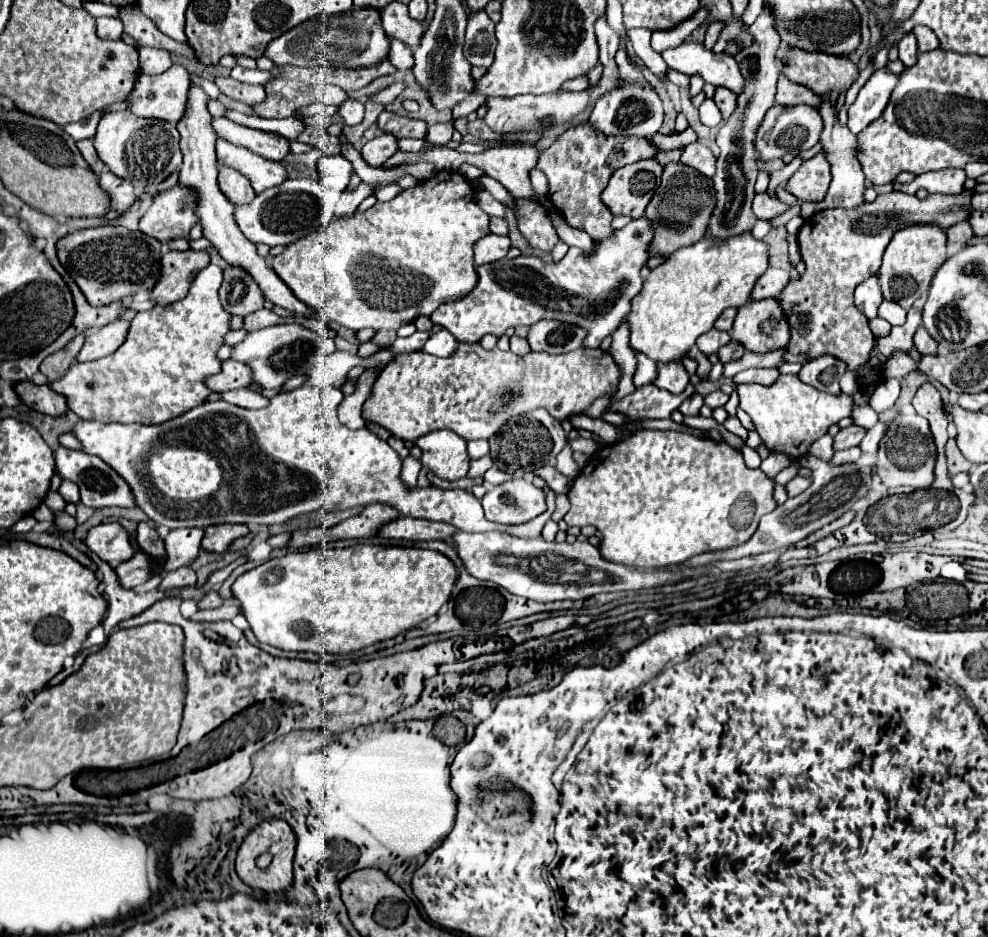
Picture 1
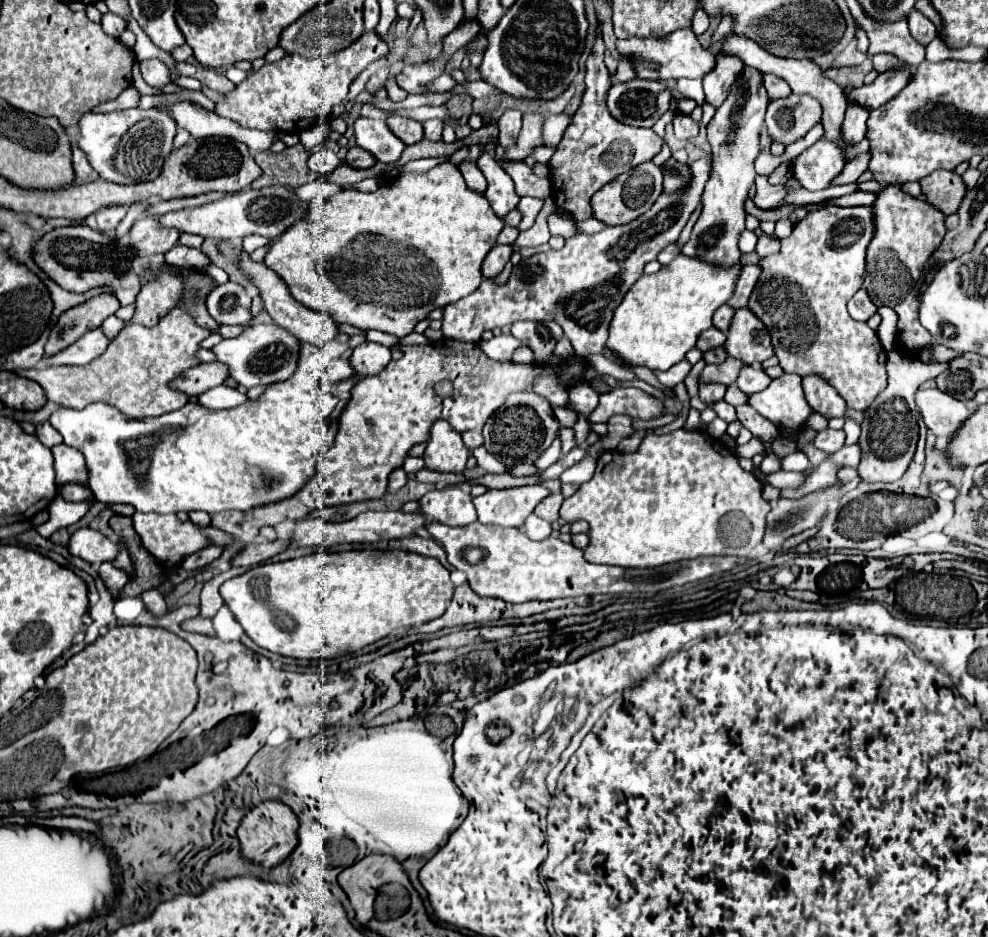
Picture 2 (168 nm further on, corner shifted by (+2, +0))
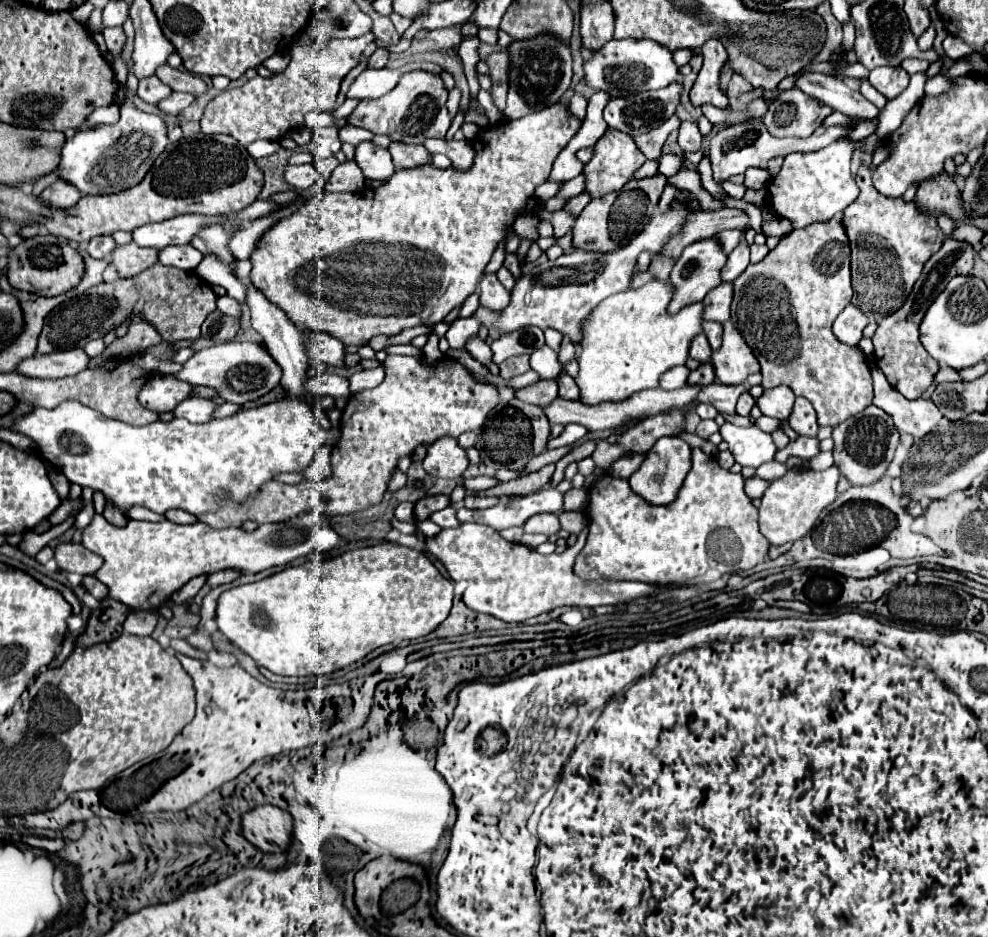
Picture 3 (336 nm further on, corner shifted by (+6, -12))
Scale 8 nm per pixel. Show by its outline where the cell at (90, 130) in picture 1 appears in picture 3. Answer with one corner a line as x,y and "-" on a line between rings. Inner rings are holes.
173,91
173,93
171,93
171,97
167,97
165,101
161,101
161,103
159,103
159,109
163,109
165,113
171,113
171,115
177,115
177,113
181,113
185,107
189,107
195,99
197,99
195,95

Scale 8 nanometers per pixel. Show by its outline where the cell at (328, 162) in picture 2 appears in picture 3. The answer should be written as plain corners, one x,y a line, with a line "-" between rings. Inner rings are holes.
313,163
305,165
287,165
285,167
285,181
293,189
309,189
319,179
319,173

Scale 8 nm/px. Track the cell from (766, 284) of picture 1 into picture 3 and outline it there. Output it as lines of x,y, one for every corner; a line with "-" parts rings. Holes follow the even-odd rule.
721,283
703,299
703,319
723,323
729,319
729,305
733,299
733,285

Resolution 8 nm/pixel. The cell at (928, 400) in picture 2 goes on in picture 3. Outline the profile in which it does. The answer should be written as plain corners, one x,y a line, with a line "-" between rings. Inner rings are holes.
871,365
871,375
873,375
873,405
891,415
897,431
905,431
915,439
921,439
929,431
933,431
933,427
939,425
943,415
929,399
915,401
905,399
885,381
885,375
875,365

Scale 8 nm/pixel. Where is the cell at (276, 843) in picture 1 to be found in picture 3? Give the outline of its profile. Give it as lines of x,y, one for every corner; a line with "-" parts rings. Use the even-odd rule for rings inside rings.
259,805
243,815
243,835
261,851
285,851
293,833
293,817
275,807

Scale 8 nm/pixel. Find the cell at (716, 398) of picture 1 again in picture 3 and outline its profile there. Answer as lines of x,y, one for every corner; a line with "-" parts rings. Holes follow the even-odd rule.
725,423
719,433
723,435
723,441
729,445
729,451
733,453
735,461
743,467
759,467
775,457
775,443
769,433
761,431
759,427
735,427
731,423

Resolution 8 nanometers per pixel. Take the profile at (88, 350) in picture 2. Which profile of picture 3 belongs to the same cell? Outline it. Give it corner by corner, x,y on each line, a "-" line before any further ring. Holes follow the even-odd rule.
71,349
71,351
53,351
49,355
35,353
29,359
23,359
17,365
19,375
27,377
41,377
41,379
57,379
57,377
69,377
77,375
83,369
87,369
89,357
83,349

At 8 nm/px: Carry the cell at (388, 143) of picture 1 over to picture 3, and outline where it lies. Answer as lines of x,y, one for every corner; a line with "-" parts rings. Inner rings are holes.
355,161
341,163
333,171
329,181
325,183
325,191
351,191
351,193
355,193
355,191
361,191
363,187
365,187
365,177

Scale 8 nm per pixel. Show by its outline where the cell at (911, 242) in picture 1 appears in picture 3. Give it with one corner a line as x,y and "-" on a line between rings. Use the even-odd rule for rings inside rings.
861,167
857,173
857,185
861,189
859,197
855,203
851,203
845,211
843,211
843,219
841,223
845,223
845,235
849,239
849,247
851,247
851,285
853,285
853,305
857,309
861,309
871,321
879,323
879,317
885,317
893,311
897,311
905,299
909,297
915,281
919,279
925,261
929,261
929,257
941,249
941,243
945,241
943,231
937,225
935,215
929,215
929,211
921,211
917,207
915,201
905,201
903,197
885,197
881,195
873,183
871,183
871,169
869,167
-
867,235
871,237
881,237
883,241
879,245
867,245

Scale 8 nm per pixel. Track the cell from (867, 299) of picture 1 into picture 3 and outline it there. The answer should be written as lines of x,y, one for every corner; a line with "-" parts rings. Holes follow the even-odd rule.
847,305
833,323
833,335
845,345
857,345
867,323
867,317
855,305

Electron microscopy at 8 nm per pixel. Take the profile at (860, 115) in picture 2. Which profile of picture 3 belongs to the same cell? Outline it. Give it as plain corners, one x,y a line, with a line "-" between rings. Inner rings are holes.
839,141
813,153
787,155
779,175
775,175
767,185
769,207
775,211
775,215
789,219
793,229
805,229
811,223
833,219
859,195
859,187
849,169
851,153
853,143

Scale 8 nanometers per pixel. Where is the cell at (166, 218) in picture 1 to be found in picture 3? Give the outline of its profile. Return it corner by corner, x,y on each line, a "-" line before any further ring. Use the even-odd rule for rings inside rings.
129,243
123,247
115,247
111,253
109,263
115,267
119,277
135,277
147,267
157,263
155,249
141,249
137,243

